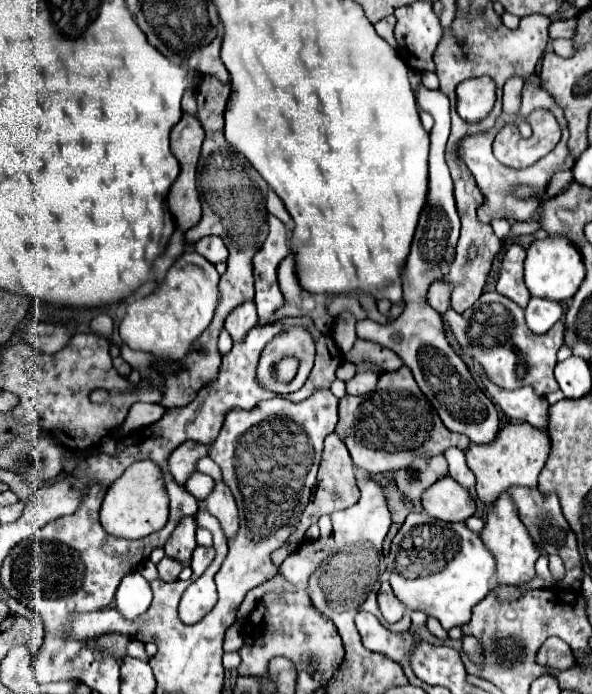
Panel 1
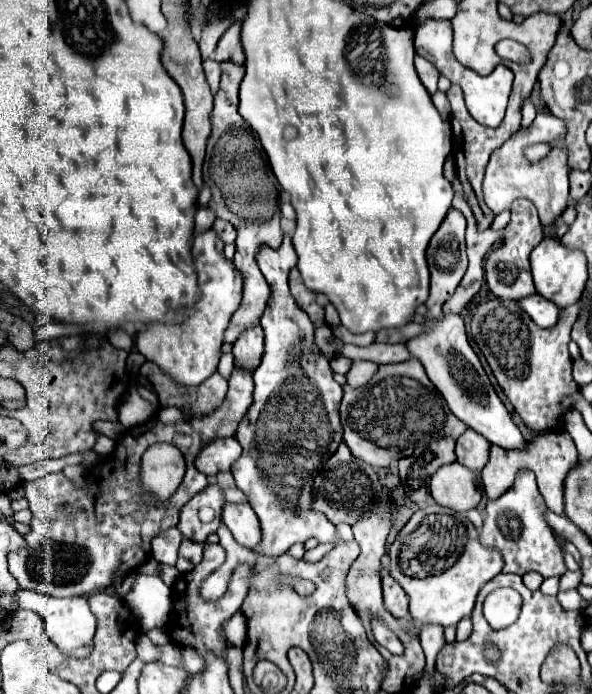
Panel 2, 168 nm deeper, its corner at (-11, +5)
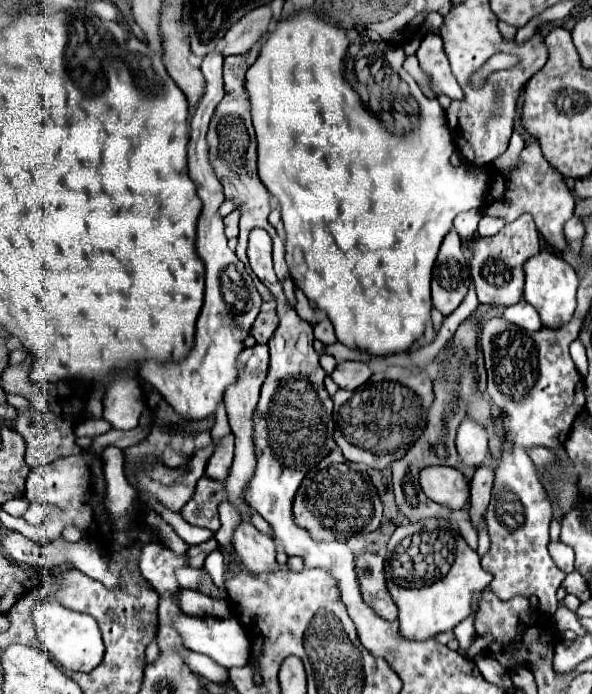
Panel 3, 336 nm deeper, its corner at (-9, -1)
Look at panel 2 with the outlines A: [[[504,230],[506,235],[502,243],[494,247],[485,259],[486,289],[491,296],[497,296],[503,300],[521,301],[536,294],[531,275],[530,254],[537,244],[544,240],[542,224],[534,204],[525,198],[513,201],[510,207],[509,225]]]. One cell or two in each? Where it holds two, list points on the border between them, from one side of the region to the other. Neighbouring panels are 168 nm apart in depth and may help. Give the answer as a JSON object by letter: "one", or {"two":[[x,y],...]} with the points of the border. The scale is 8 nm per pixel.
{"A":"one"}

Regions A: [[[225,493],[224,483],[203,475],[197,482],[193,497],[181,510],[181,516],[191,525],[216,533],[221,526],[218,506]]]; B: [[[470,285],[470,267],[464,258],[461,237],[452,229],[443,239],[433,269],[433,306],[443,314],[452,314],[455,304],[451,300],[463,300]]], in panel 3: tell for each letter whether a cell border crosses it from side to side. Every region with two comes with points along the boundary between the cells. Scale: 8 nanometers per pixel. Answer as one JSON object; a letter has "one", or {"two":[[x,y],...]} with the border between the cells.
{"A":"one","B":"one"}

